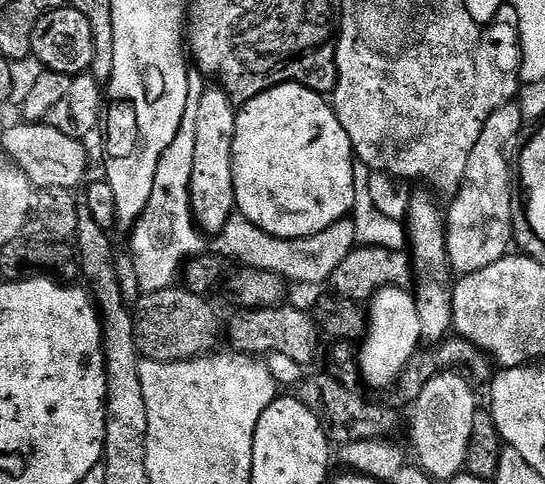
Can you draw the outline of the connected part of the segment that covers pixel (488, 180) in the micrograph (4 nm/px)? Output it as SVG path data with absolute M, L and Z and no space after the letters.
M520 103L503 105L491 114L479 142L475 142L475 150L471 150L471 158L467 158L461 188L452 197L453 205L448 205L445 222L446 254L450 269L458 277L475 274L475 270L510 255L515 240L515 168L509 165L509 147L516 142L521 127Z

